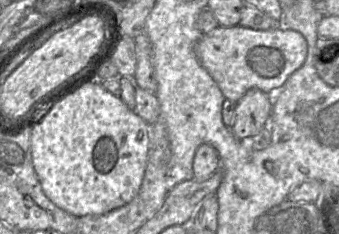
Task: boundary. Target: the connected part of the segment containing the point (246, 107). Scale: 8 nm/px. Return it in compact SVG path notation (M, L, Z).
M250 89L236 103L232 133L238 140L252 139L268 126L273 97L259 89Z

